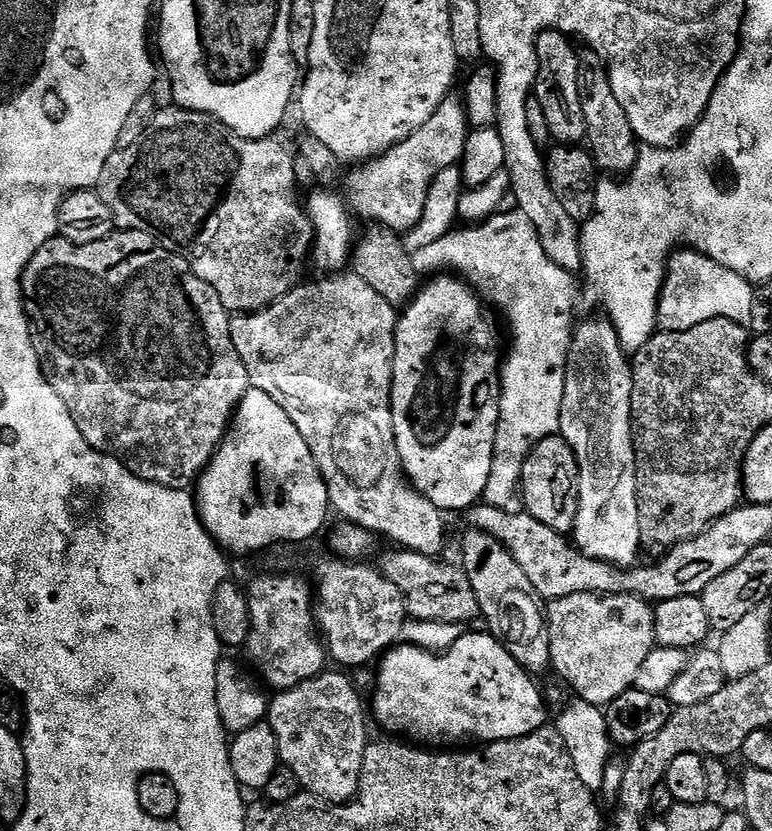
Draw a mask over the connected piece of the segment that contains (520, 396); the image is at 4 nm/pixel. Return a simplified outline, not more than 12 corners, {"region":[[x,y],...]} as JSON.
{"region":[[459,167],[402,243],[512,319],[485,504],[560,431],[577,277],[526,214],[457,223]]}

